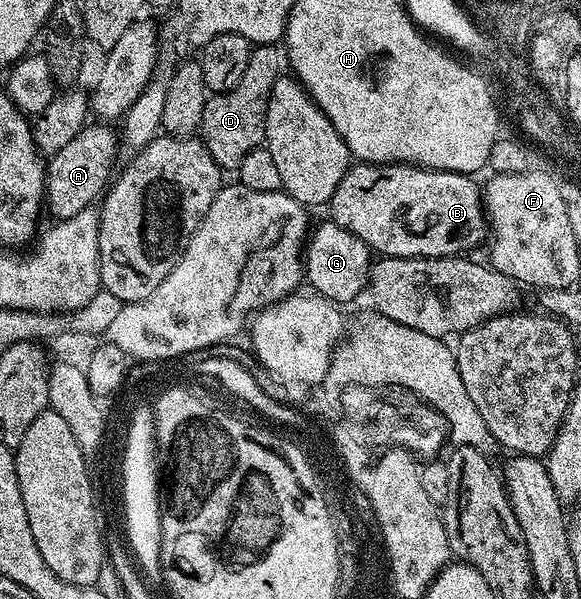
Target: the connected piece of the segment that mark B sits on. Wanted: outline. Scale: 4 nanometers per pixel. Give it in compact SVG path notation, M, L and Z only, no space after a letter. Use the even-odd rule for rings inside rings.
M356 163L338 183L330 202L331 220L358 235L373 254L380 257L454 257L467 254L475 245L485 244L486 214L481 186L467 173L424 169L421 165L369 165Z

